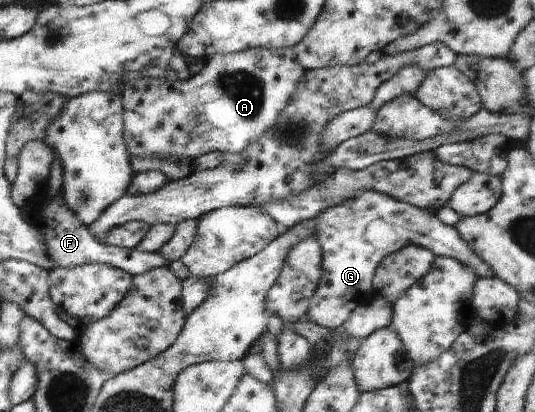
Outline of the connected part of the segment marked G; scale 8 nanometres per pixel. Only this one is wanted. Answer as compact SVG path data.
M360 191L360 195L350 197L326 211L322 211L315 218L314 227L315 239L322 249L322 274L316 287L316 292L308 299L308 311L305 318L316 325L327 329L341 327L350 313L360 304L363 295L372 290L372 281L378 265L392 253L400 251L409 244L417 247L424 247L438 257L450 257L456 259L458 263L470 267L476 277L490 278L495 277L492 269L488 267L476 253L468 246L468 243L460 237L455 227L444 225L432 211L421 209L408 203L398 201L394 197L378 193L378 191Z

